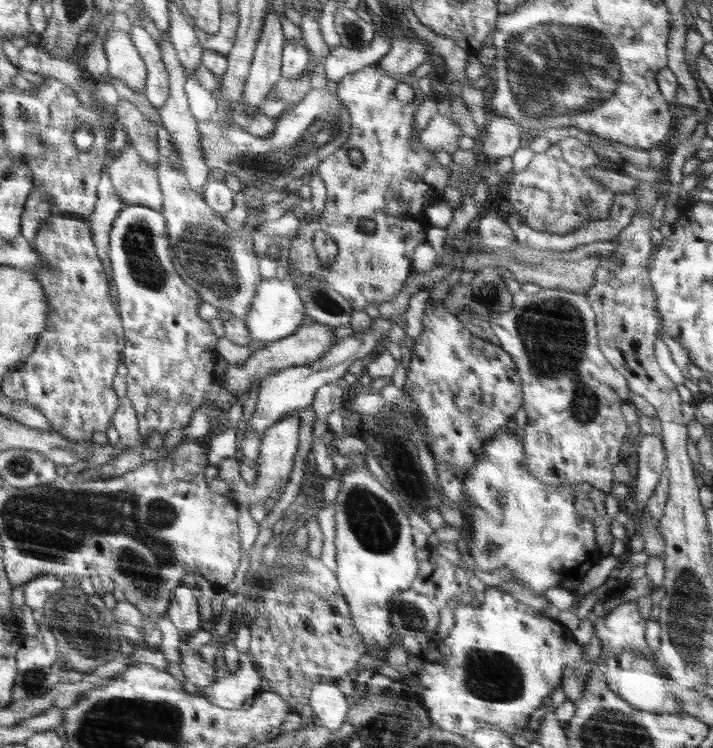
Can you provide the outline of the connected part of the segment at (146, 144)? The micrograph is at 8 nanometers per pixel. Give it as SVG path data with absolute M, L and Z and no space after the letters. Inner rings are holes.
M119 98L116 108L111 111L116 124L127 132L128 144L134 150L138 150L140 158L158 174L157 126L144 116L134 104L121 98Z

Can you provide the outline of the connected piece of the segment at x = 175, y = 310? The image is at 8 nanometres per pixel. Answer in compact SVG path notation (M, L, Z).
M129 204L114 219L108 244L112 277L118 290L119 318L125 332L124 364L128 368L125 378L128 384L127 398L138 416L138 430L142 438L159 444L166 432L174 428L186 428L195 408L205 404L207 392L218 378L214 366L219 358L216 351L218 336L208 321L199 316L202 299L192 287L188 287L170 256L170 239L166 219L161 211L141 204Z

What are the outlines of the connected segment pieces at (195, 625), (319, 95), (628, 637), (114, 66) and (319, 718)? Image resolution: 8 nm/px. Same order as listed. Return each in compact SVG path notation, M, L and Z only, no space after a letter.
M184 584L173 591L167 615L182 635L205 628L198 613L198 601Z
M311 88L309 92L302 98L301 102L298 102L292 109L288 110L285 114L282 114L276 120L276 127L274 127L274 132L268 136L268 138L259 138L258 136L254 136L249 132L243 131L240 127L234 128L220 128L220 126L216 126L213 120L198 120L198 129L200 129L200 147L202 147L202 155L204 155L204 162L208 166L208 169L211 171L214 169L218 169L218 174L234 174L242 183L243 186L246 187L258 187L262 189L262 191L269 193L271 191L281 191L292 188L295 181L300 179L307 179L317 170L318 163L320 161L324 161L324 159L328 158L330 154L336 152L336 149L339 149L346 140L348 140L348 136L350 136L350 112L348 108L344 106L344 104L339 100L339 97L334 92L330 92L328 88Z
M636 602L619 604L607 616L595 618L594 634L602 644L600 658L619 654L628 648L649 658L646 652L645 630L646 619L638 610Z
M110 27L101 34L111 78L120 80L137 93L144 93L147 69L128 33Z
M322 682L312 687L309 704L317 724L326 726L330 732L338 732L341 724L346 722L350 701L332 684Z

